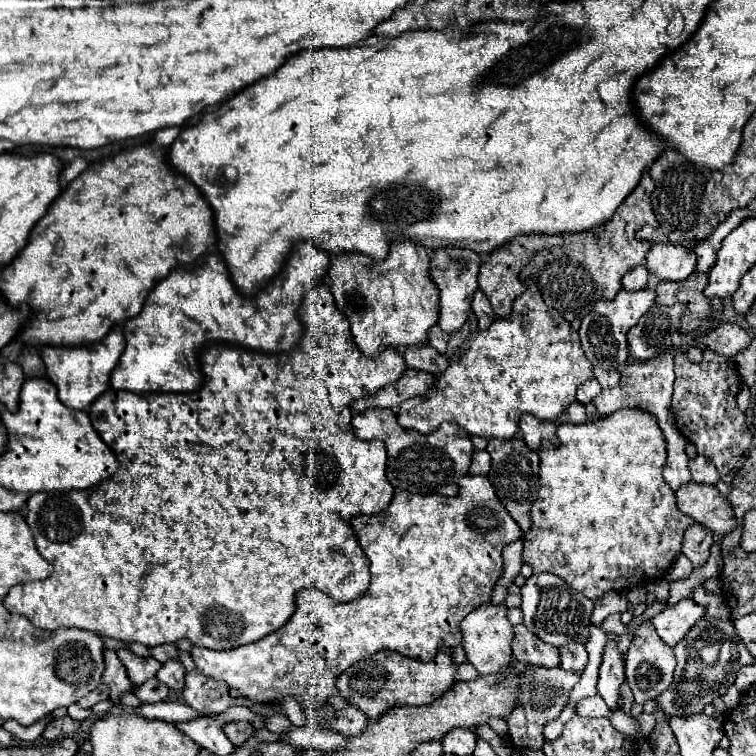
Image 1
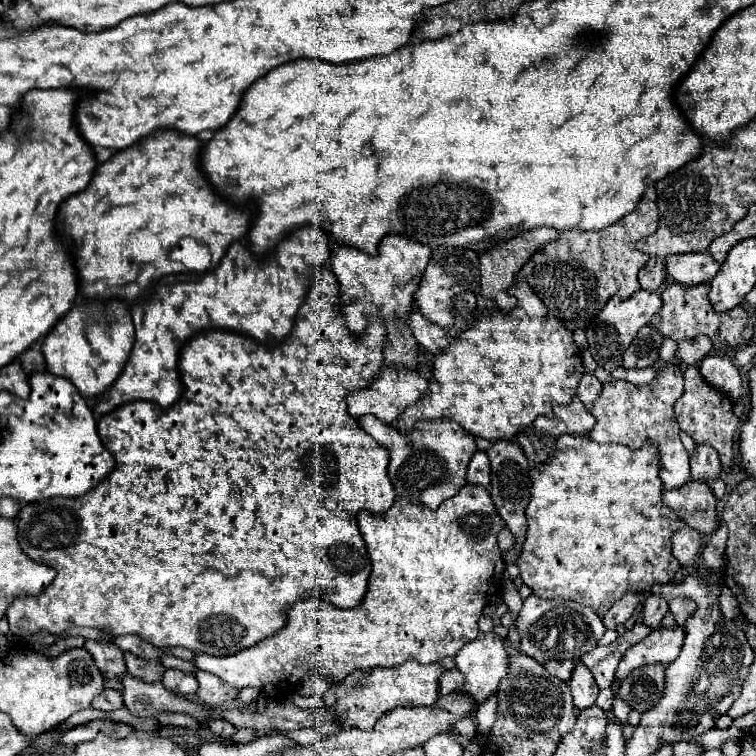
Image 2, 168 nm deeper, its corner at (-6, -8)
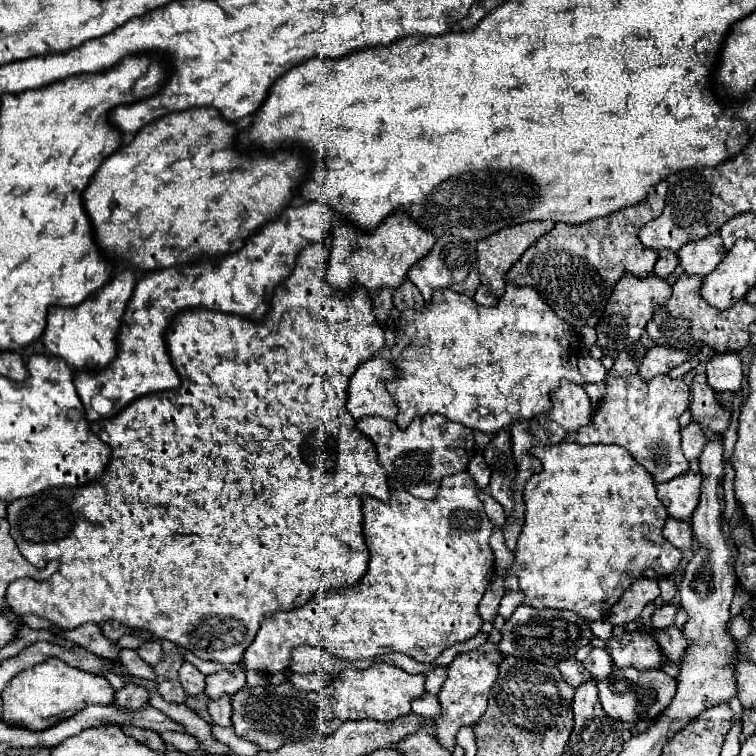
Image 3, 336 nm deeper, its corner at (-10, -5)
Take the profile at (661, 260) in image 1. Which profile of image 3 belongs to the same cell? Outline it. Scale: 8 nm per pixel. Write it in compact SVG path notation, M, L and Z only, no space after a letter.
M720 235L704 237L702 241L694 241L690 245L684 245L678 251L680 265L686 273L706 277L726 255L726 249L722 245Z

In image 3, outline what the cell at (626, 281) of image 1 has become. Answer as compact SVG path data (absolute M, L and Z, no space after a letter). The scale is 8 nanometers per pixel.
M660 249L658 261L654 265L654 273L658 273L660 277L668 277L676 267L678 267L678 255L670 253L670 249Z

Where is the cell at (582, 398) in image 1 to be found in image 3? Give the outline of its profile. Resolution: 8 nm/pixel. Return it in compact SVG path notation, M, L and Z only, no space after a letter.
M582 351L582 353L580 353L580 357L578 357L578 369L580 369L582 377L584 377L588 383L600 383L600 381L606 379L606 369L604 369L604 365L602 365L598 359L590 357L588 351Z

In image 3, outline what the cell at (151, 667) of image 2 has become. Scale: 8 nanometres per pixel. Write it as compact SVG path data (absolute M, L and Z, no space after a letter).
M122 649L122 651L118 653L118 661L128 669L130 675L136 675L136 677L140 677L140 679L156 679L152 667L150 667L146 661L142 661L142 659L136 655L134 649Z

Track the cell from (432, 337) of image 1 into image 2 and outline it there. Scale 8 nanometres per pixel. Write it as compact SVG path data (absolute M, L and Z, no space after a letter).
M414 308L408 326L410 326L414 338L416 338L430 354L434 354L434 356L438 356L438 352L442 352L442 350L446 350L446 348L450 346L450 342L448 342L448 338L446 338L446 330L444 330L442 326L434 324L434 322L426 320L426 318L418 312L418 308Z

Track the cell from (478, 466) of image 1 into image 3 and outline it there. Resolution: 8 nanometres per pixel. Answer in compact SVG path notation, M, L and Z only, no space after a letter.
M480 453L472 457L472 461L468 465L468 473L474 477L474 481L476 481L476 485L480 489L488 487L488 483L490 483L490 469L488 469L488 465L486 465L486 461L484 461L484 457Z

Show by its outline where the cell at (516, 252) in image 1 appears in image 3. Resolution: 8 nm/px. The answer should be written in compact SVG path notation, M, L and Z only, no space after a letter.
M532 221L532 223L520 223L514 227L506 227L482 241L478 241L476 253L478 253L478 271L480 271L480 281L486 287L492 287L496 297L502 297L504 293L504 283L506 283L506 273L508 269L522 257L522 253L536 243L542 235L546 235L554 227L554 221Z

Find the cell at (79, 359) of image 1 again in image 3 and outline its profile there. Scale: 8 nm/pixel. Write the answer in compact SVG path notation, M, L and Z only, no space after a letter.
M122 269L114 279L96 291L92 297L74 307L50 307L48 325L42 335L46 351L60 357L72 369L102 369L114 359L116 353L116 333L122 321L122 311L132 297L134 285L138 281L136 269Z

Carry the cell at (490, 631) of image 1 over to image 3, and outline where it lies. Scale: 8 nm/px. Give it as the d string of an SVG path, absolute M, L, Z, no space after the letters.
M489 641L477 649L466 653L460 653L454 657L454 661L448 665L448 677L438 693L438 703L440 703L440 715L434 717L434 727L436 727L436 739L442 743L444 749L450 753L454 751L456 745L456 733L464 725L474 725L480 715L486 711L486 701L490 693L490 685L498 677L498 657L497 645Z

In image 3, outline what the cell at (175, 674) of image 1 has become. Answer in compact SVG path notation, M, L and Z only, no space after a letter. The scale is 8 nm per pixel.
M184 663L182 667L180 667L180 683L182 683L182 687L184 687L184 691L188 693L188 695L198 695L198 693L202 693L204 691L204 687L206 687L206 681L204 681L206 677L192 665L192 663Z

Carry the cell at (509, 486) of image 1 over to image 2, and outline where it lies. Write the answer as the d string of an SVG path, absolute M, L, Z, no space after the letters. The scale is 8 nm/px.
M498 440L494 442L494 446L486 452L488 458L490 458L490 464L492 464L492 484L490 484L490 496L494 500L494 506L498 510L498 514L502 516L502 520L506 522L506 526L510 528L510 532L514 534L516 538L516 548L506 556L508 562L514 562L516 560L516 554L526 538L526 504L530 502L530 488L532 488L532 478L528 476L530 474L530 462L524 454L524 450L520 448L518 442L512 442L512 440Z

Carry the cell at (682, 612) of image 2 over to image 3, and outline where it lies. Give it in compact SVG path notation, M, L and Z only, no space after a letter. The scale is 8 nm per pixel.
M664 605L664 607L658 607L652 615L652 625L654 629L666 629L670 625L674 625L674 615L676 615L678 607L676 605Z

